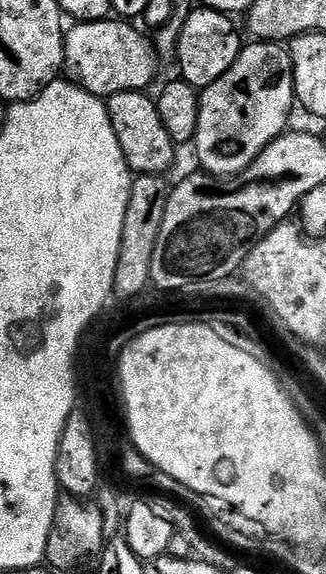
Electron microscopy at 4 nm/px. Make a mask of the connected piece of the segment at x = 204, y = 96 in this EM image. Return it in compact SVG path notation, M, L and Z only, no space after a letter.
M273 44L246 45L241 55L215 80L215 84L200 91L199 128L195 139L197 158L201 161L200 169L207 174L218 176L235 176L257 159L259 152L267 148L281 134L286 133L285 106L294 105L293 71L287 68L287 54L284 49Z

